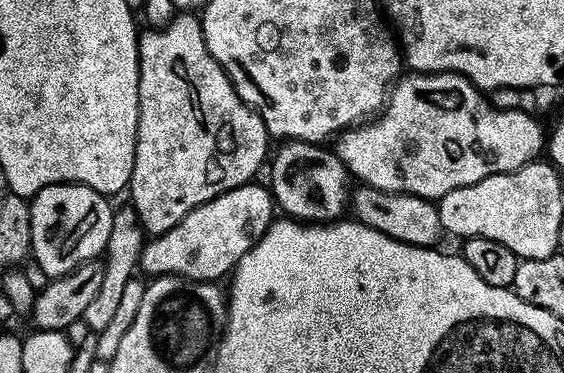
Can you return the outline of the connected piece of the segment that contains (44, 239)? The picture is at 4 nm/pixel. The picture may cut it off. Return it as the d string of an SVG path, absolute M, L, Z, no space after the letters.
M58 182L38 191L31 199L31 257L48 273L49 279L69 274L83 262L99 259L108 248L114 206L94 188L78 182Z

